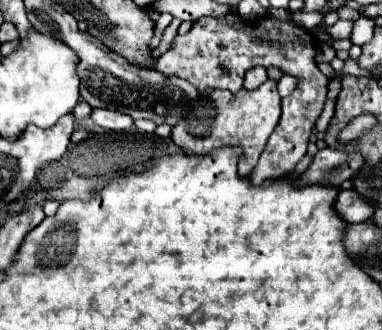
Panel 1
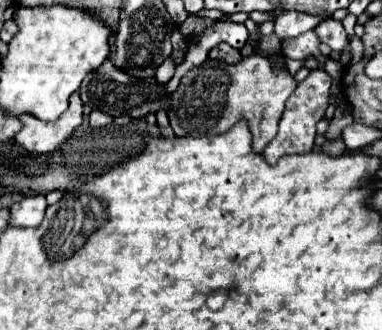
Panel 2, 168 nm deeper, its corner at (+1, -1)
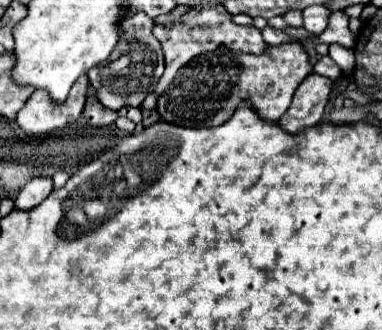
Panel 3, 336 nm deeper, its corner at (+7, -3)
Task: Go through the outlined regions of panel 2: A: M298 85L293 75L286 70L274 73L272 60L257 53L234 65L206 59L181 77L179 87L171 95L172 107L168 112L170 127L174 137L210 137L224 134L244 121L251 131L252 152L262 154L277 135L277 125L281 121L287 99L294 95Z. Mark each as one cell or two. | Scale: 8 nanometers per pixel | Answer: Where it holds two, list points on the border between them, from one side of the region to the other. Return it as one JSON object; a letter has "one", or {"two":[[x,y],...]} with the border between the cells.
{"A":"one"}

